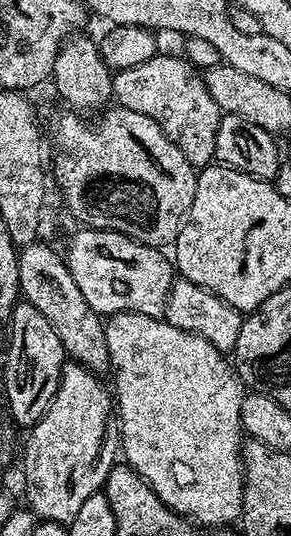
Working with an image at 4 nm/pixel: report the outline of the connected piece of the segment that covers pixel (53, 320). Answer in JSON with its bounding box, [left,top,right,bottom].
[17,239,111,374]

